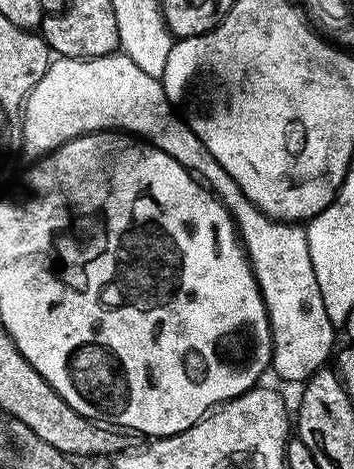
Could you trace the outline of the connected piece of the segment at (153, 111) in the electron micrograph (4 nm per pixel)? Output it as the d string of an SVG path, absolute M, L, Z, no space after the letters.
M115 53L113 55L105 55L104 57L96 57L95 59L63 59L55 58L51 62L50 68L44 73L44 77L40 77L40 81L36 81L36 85L26 94L26 101L22 105L22 114L20 116L20 126L22 129L21 150L26 150L26 155L30 161L37 161L44 155L49 155L58 147L63 147L68 141L72 141L81 135L97 135L99 133L125 133L131 137L137 137L139 140L145 141L153 145L156 149L160 149L164 153L168 153L176 161L180 161L180 165L184 165L186 170L201 175L210 182L209 188L216 194L216 197L226 206L230 212L231 218L234 220L236 229L240 234L240 241L244 246L244 250L250 261L250 268L254 271L254 277L258 281L258 287L262 291L262 300L266 306L266 317L270 321L270 338L274 341L274 354L272 356L272 371L275 371L280 378L286 383L305 384L306 380L311 379L317 371L323 370L327 366L326 363L331 362L334 347L334 326L335 320L328 317L328 313L324 309L324 297L320 297L320 285L316 285L316 269L312 269L312 256L308 254L308 237L306 236L305 226L302 225L283 225L279 219L269 219L268 216L256 205L252 205L252 201L248 201L248 197L240 189L240 185L236 185L236 181L232 181L232 177L228 177L228 173L224 169L224 165L220 165L220 161L216 161L216 157L212 157L212 153L208 153L208 149L204 145L204 141L200 141L200 137L196 137L196 133L191 127L186 126L181 114L168 101L166 90L162 87L162 80L156 77L148 77L148 73L144 73L136 65L132 65L132 57Z

